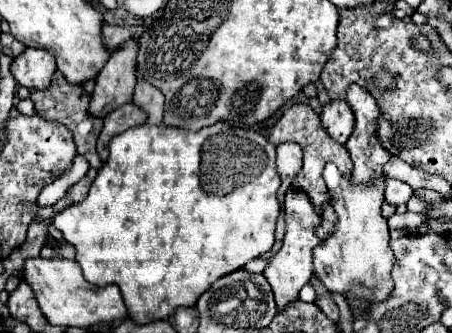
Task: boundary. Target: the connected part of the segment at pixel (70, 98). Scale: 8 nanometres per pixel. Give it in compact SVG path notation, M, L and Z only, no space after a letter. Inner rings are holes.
M57 71L53 75L53 83L49 89L33 89L31 91L31 99L35 103L35 111L41 115L41 117L47 117L47 119L55 119L59 123L63 123L67 129L71 129L73 133L73 139L75 139L75 145L77 145L77 155L85 157L89 161L89 165L93 169L99 169L103 165L103 161L99 159L97 151L95 151L95 143L97 143L97 137L101 133L101 127L103 127L103 119L101 117L95 117L89 113L89 101L91 97L83 91L83 85L73 85L69 83L61 71Z

